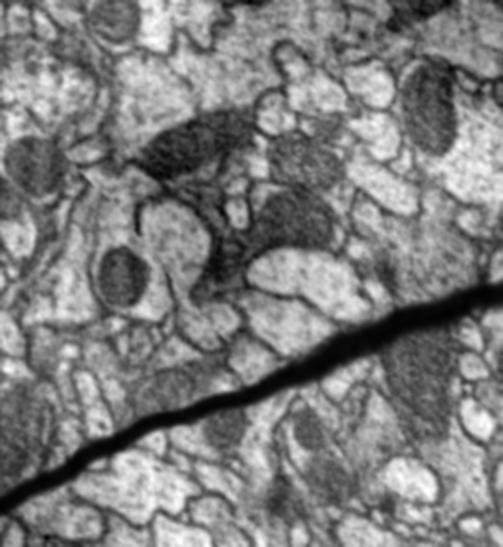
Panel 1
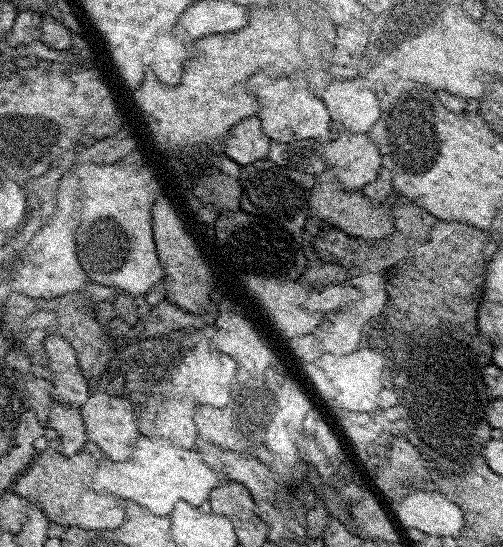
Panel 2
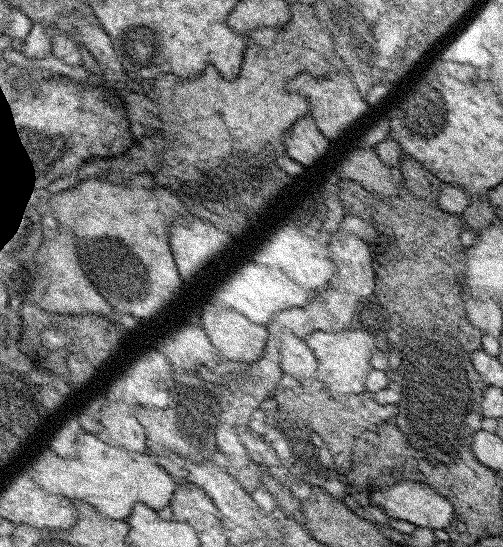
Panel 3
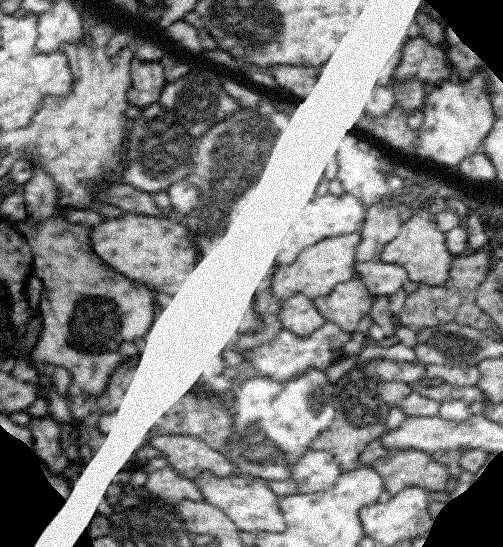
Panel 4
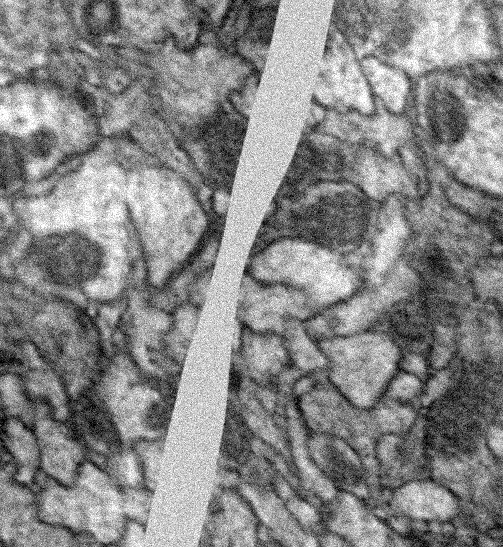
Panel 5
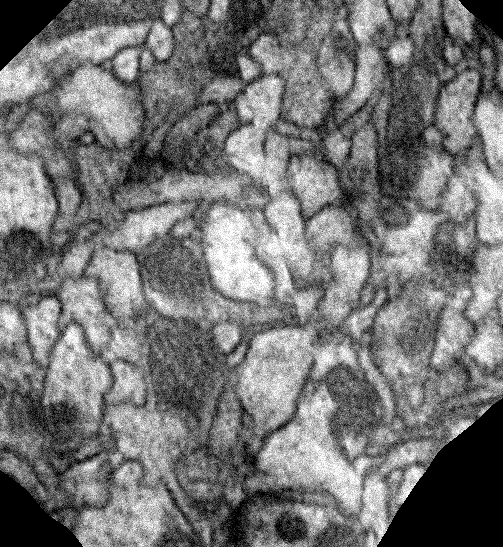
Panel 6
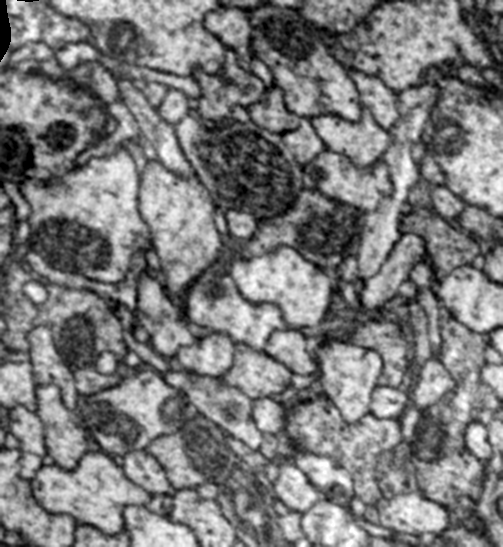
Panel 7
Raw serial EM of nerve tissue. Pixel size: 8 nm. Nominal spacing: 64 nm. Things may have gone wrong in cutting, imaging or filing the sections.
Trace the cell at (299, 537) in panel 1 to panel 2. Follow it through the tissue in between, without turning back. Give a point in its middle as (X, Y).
(316, 520)

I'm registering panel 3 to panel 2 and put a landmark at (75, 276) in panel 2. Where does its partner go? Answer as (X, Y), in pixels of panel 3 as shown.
(91, 297)

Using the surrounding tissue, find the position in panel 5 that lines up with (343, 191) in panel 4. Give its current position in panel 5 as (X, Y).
(358, 264)

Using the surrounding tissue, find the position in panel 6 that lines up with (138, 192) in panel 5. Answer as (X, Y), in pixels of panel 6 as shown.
(279, 407)

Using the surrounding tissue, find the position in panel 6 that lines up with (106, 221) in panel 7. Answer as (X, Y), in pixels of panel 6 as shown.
(321, 432)

